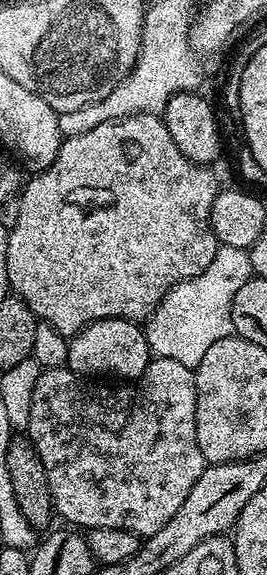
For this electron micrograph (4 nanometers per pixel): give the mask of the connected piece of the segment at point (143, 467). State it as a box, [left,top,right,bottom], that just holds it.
[28,357,208,539]

